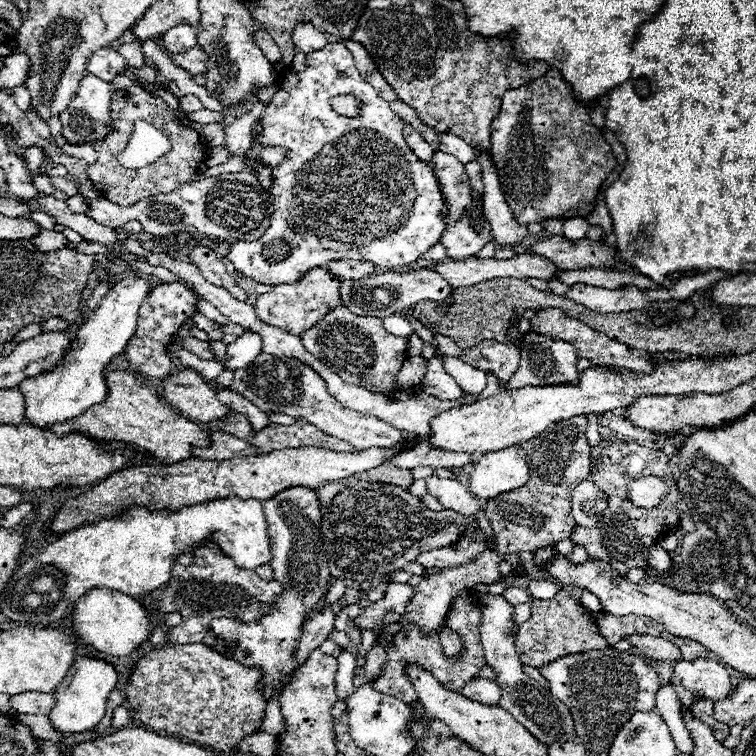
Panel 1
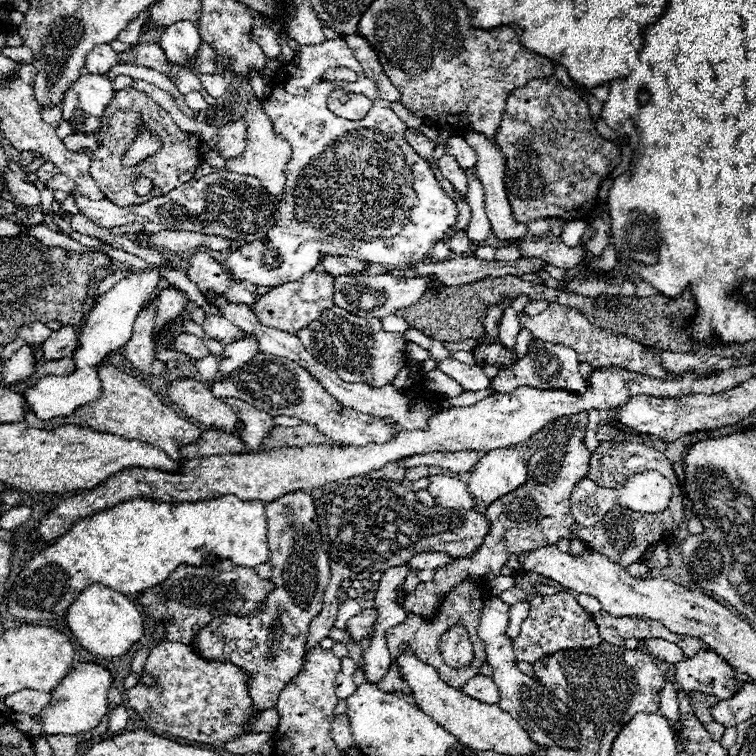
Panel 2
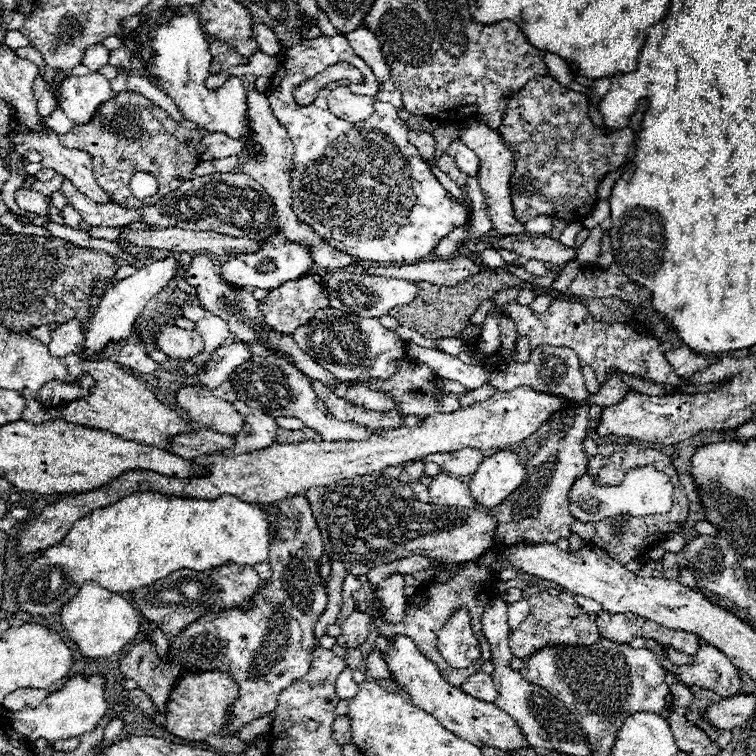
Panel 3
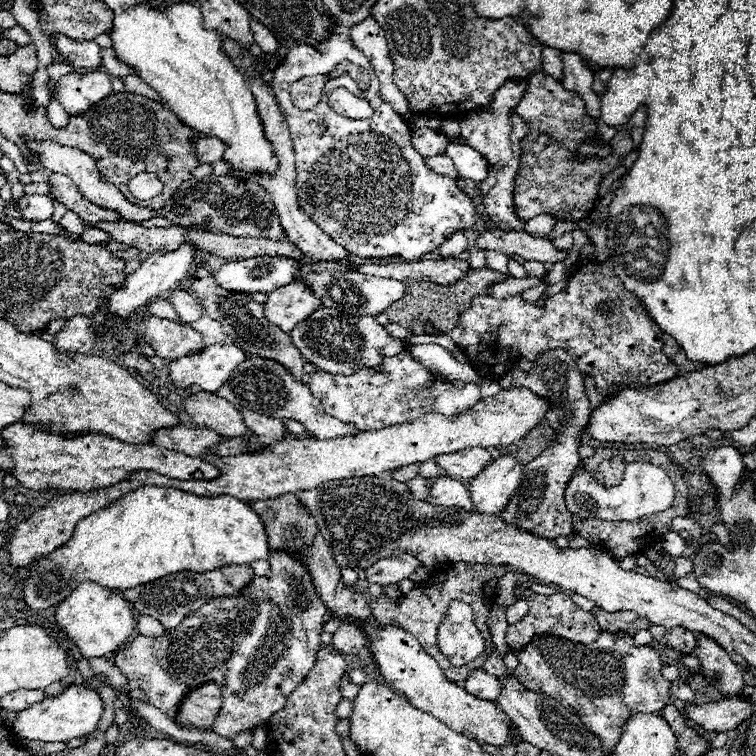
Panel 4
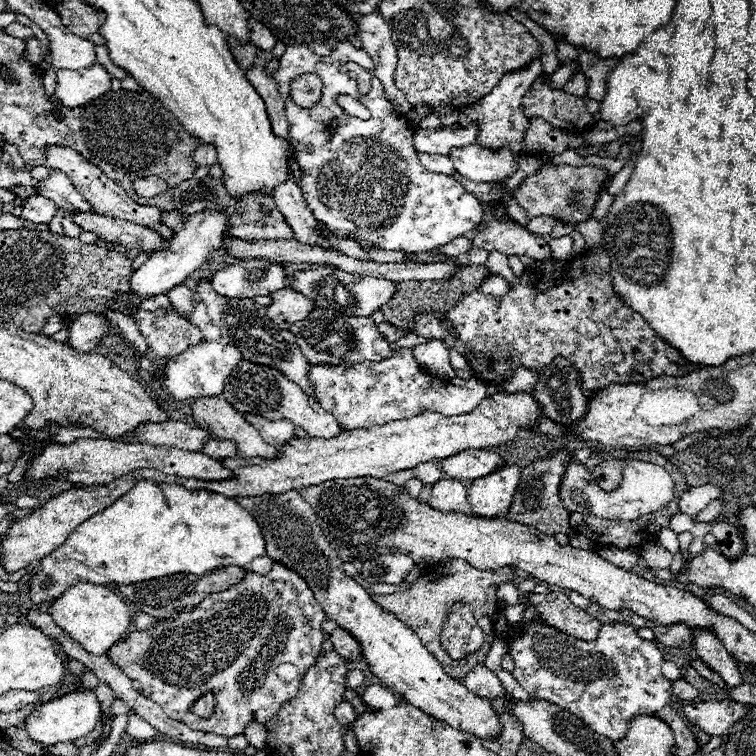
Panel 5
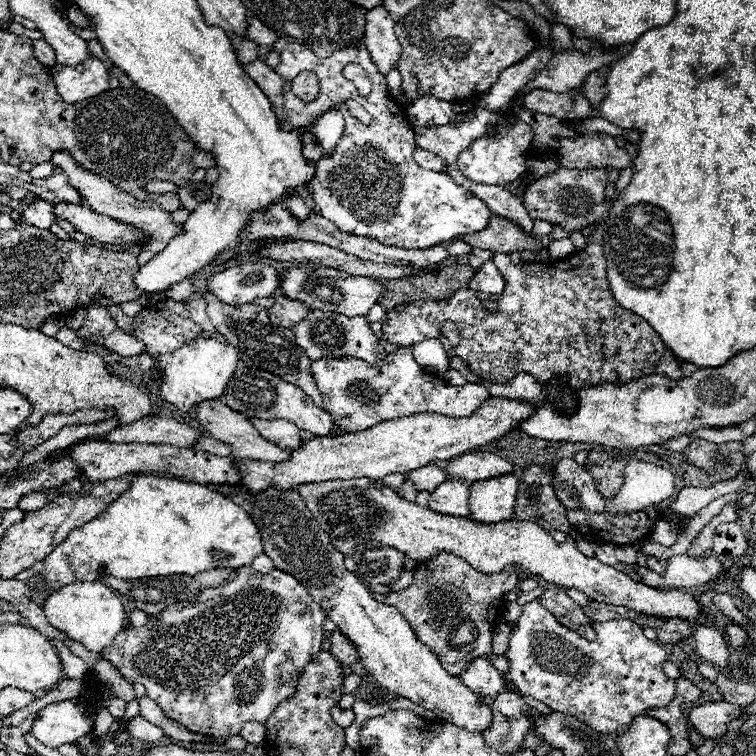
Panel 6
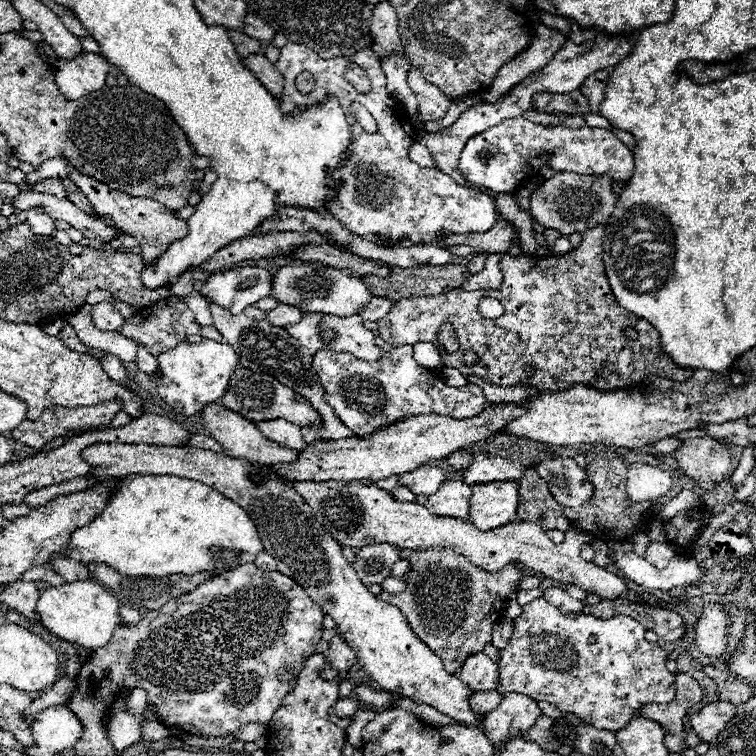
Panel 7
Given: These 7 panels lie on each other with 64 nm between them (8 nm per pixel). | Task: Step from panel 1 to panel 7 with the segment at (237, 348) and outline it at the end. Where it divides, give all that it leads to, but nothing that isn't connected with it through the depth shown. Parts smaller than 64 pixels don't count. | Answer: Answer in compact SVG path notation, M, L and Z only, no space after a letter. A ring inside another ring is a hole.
M188 336L184 342L178 344L178 348L158 356L158 394L176 412L192 416L200 412L206 404L216 402L224 396L236 364L238 356L230 344L220 344L216 340L208 340L202 336Z

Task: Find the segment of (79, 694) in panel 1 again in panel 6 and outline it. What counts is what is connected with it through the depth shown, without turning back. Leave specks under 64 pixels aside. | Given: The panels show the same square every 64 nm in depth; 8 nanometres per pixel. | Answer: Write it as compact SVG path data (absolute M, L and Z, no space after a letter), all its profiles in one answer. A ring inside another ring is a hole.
M78 698L54 702L36 714L30 734L48 748L76 744L92 732L96 704L84 704Z

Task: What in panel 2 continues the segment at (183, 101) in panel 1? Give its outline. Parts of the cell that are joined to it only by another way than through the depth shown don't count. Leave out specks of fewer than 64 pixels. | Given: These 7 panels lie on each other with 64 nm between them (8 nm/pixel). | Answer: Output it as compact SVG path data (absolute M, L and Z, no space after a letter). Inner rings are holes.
M190 92L190 94L186 94L186 96L184 96L184 100L186 102L186 106L188 106L190 110L194 110L194 112L200 112L200 110L212 108L212 106L208 106L208 104L206 104L206 100L200 96L200 92Z

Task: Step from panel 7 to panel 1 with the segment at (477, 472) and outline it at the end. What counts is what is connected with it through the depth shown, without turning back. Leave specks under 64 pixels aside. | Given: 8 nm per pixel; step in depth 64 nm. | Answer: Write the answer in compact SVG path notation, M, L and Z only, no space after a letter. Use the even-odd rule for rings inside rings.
M418 442L410 450L402 450L390 458L390 462L398 468L416 468L416 466L432 466L432 468L462 468L474 456L464 452L448 452L430 446L428 442Z

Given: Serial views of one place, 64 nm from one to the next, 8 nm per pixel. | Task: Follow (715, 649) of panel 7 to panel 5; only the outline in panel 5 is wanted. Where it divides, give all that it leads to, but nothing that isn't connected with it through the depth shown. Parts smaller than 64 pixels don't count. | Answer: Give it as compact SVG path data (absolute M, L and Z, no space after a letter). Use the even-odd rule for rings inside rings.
M694 630L694 648L700 660L714 670L726 682L726 686L730 684L730 688L734 688L742 684L742 676L734 658L710 630Z

